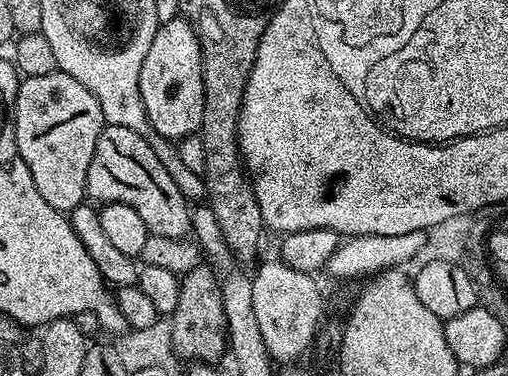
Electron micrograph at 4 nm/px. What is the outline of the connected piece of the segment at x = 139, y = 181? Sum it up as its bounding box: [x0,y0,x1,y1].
[86,125,191,239]

